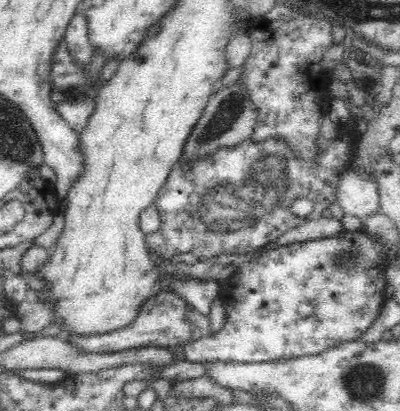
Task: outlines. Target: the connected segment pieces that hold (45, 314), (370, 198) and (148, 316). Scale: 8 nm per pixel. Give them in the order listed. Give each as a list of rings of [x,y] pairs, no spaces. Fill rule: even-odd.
[[[27,292],[24,302],[20,302],[15,311],[15,317],[20,320],[21,333],[38,333],[55,320],[55,305],[53,302],[35,300],[32,292]]]
[[[349,169],[340,176],[336,198],[342,212],[350,216],[362,219],[381,212],[376,182],[368,177],[361,177],[354,170]]]
[[[160,291],[150,296],[146,304],[138,308],[138,316],[132,324],[128,324],[122,330],[104,332],[100,336],[68,336],[76,349],[84,353],[109,354],[131,350],[130,348],[144,348],[144,346],[174,347],[177,344],[184,344],[190,340],[194,328],[187,324],[187,302],[171,291]]]

